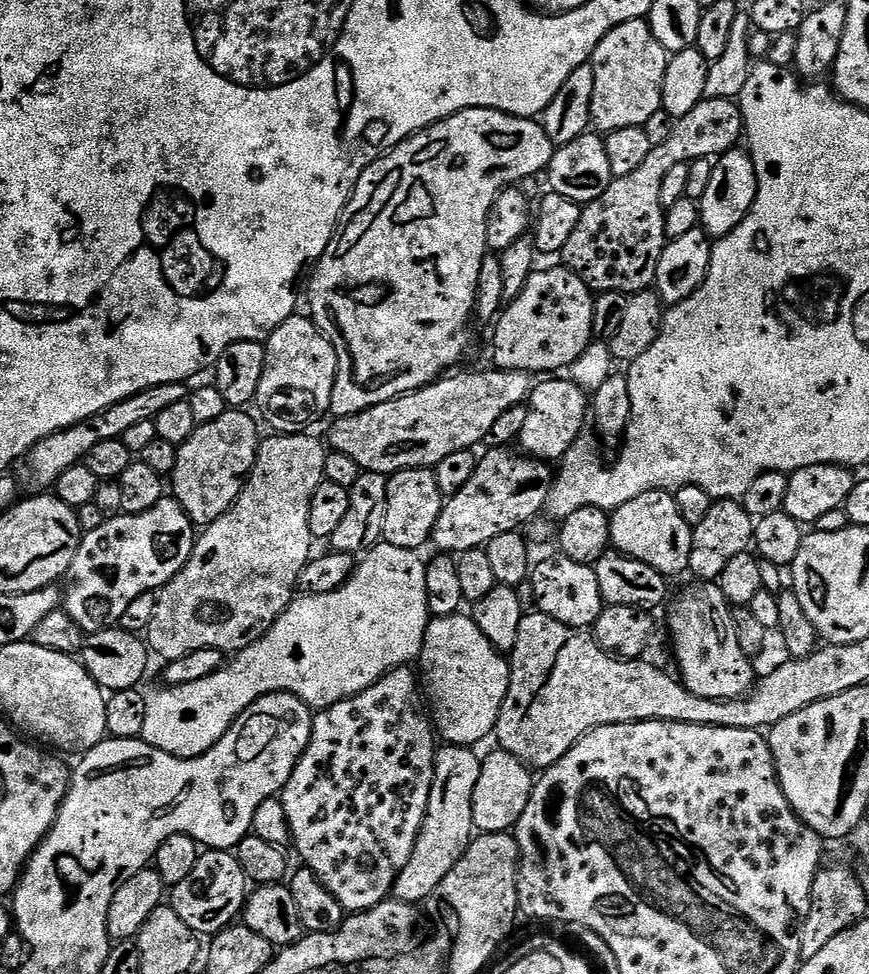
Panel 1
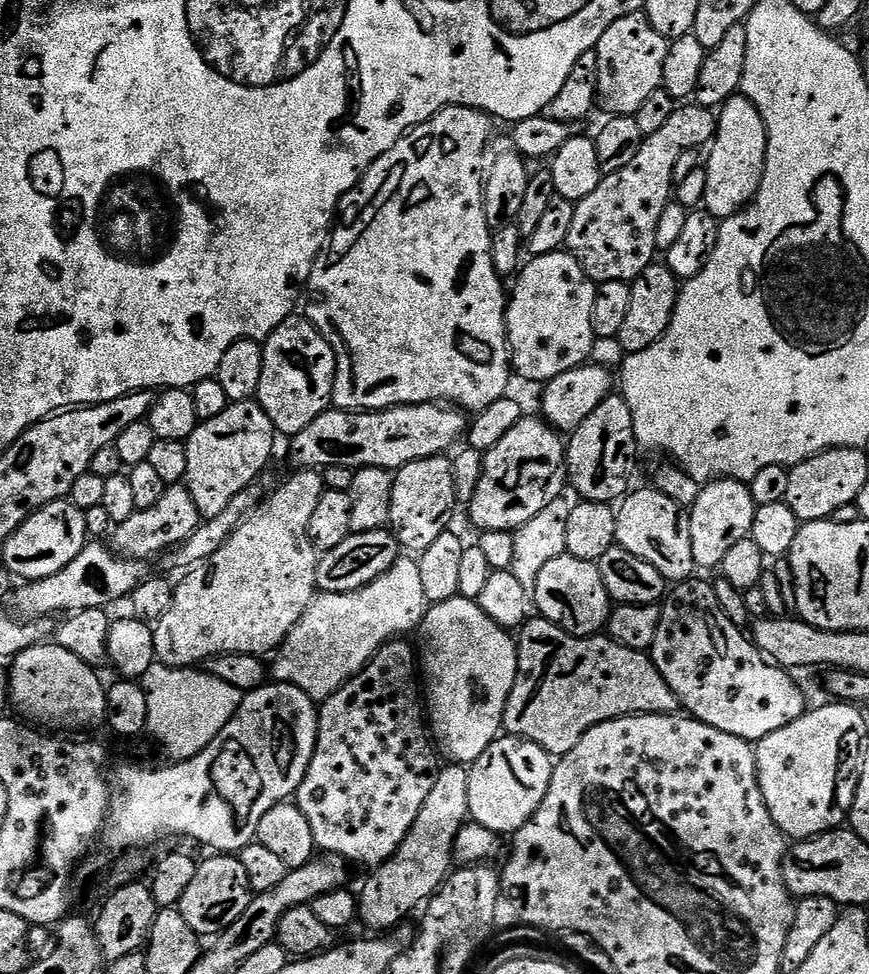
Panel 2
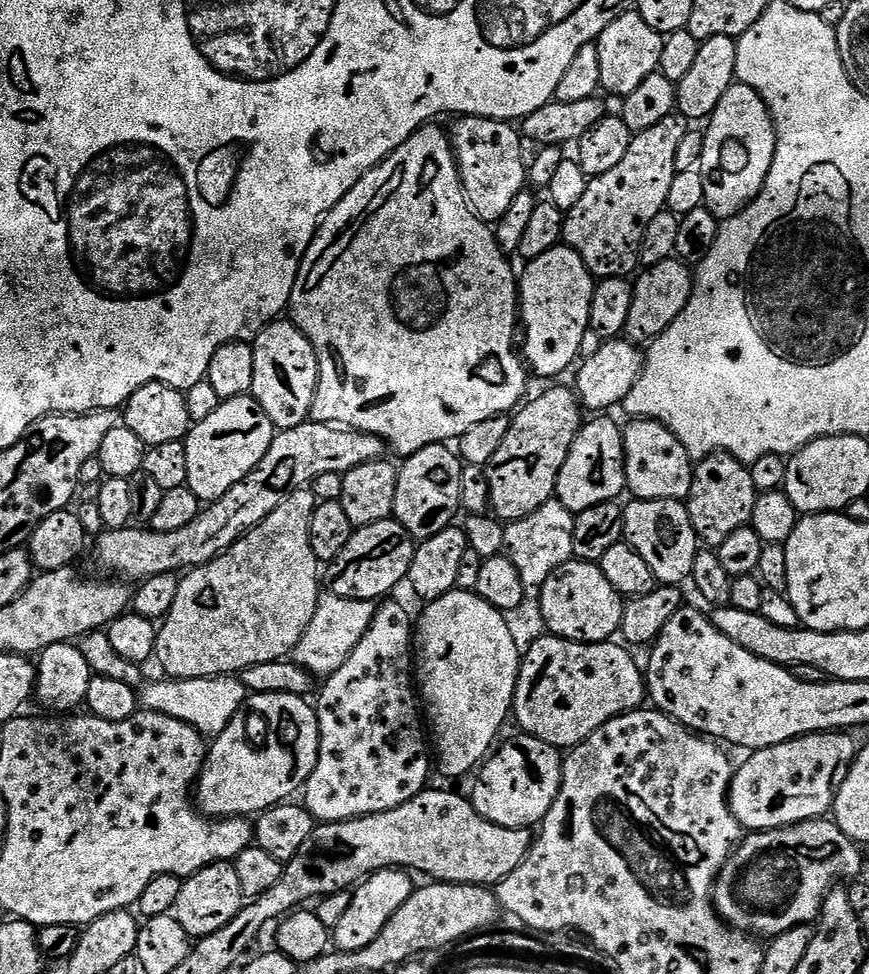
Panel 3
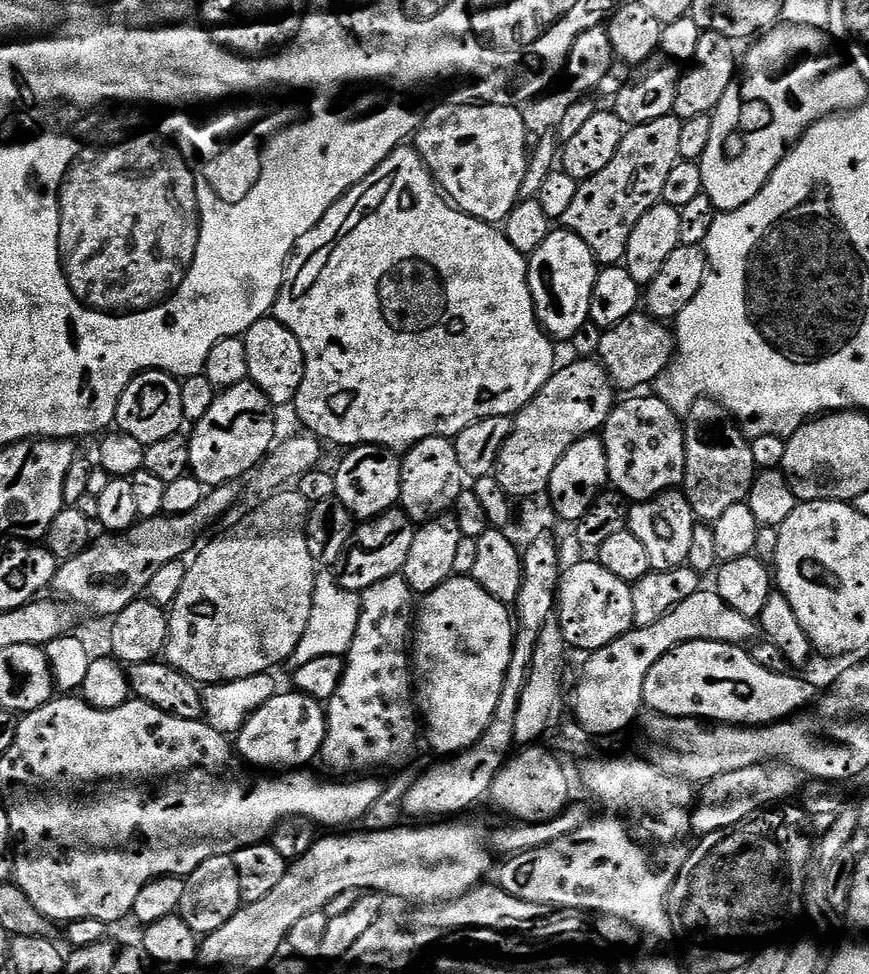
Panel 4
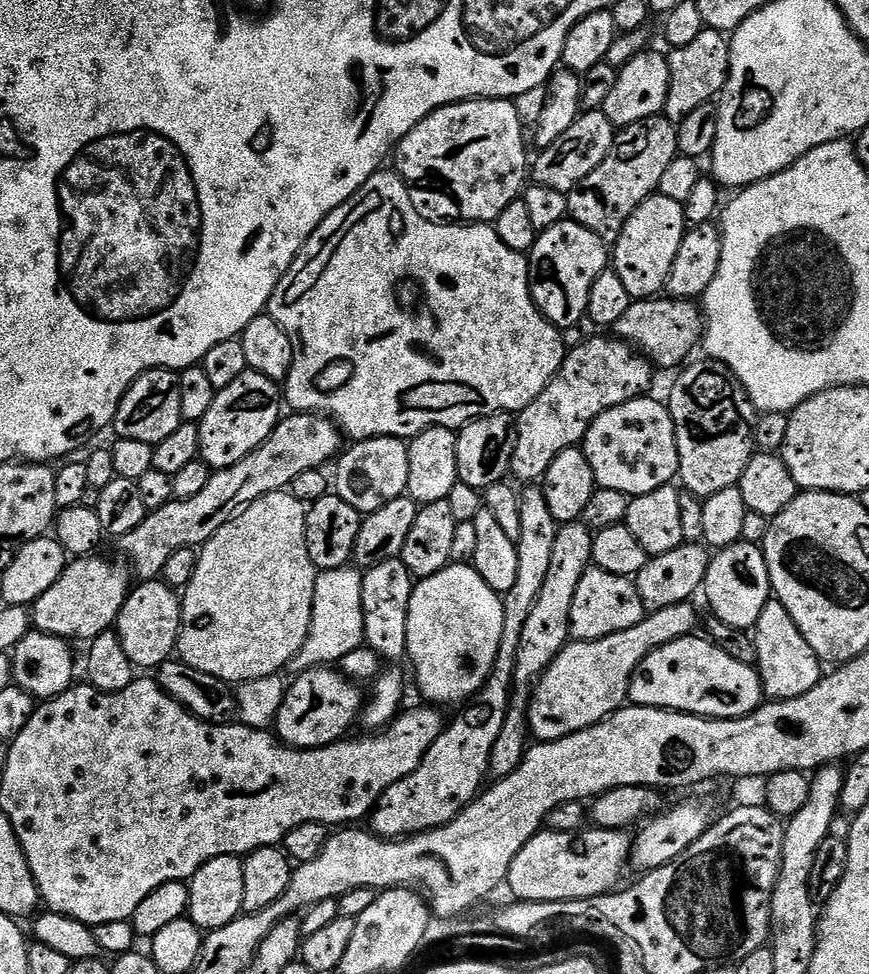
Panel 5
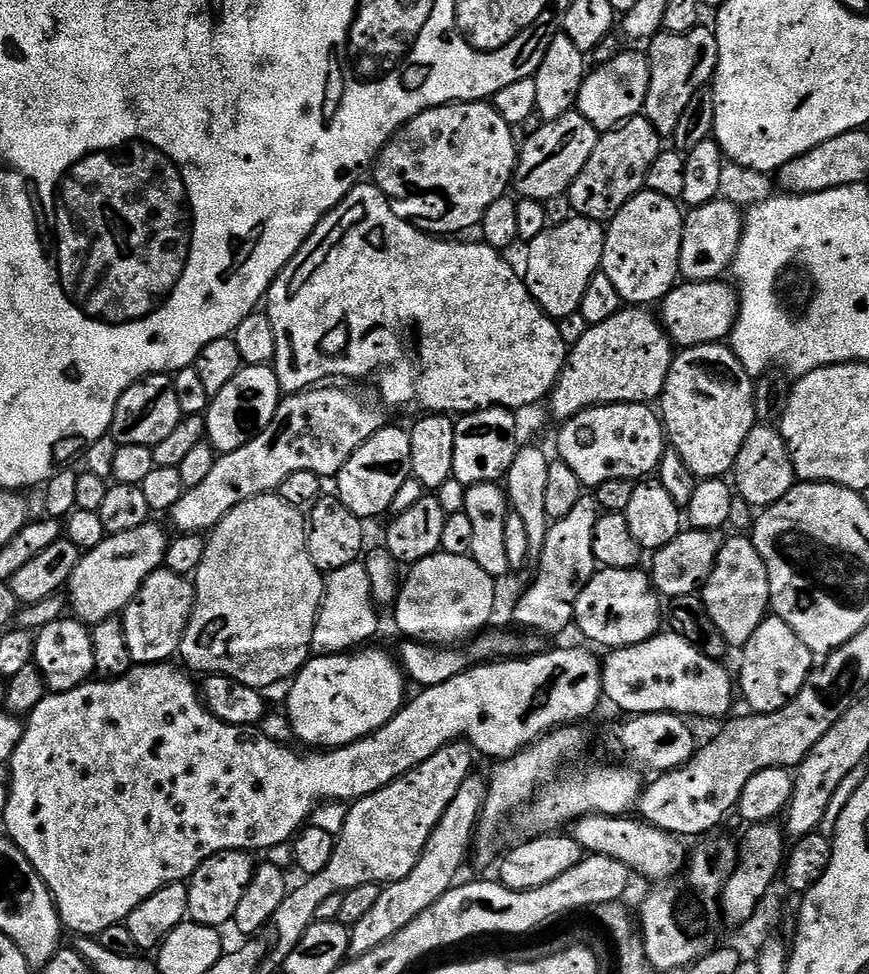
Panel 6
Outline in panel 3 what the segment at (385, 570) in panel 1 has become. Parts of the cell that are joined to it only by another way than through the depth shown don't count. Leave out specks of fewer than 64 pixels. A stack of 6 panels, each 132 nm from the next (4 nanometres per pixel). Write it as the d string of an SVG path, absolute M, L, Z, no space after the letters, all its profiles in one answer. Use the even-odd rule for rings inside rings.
M331 594L321 595L314 618L310 626L306 626L306 634L302 634L296 647L294 653L296 663L317 677L331 676L333 672L339 670L342 662L346 662L346 658L350 658L354 646L358 646L362 634L366 634L376 610L377 605L370 600L347 600ZM234 676L186 680L160 678L160 681L148 685L144 692L142 690L142 702L149 711L165 713L167 716L185 721L206 736L219 735L245 703L247 696L246 687Z

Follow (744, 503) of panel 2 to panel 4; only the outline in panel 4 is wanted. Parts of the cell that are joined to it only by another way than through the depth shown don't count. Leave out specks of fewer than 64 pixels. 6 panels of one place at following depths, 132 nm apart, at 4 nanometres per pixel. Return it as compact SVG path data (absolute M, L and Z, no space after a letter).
M707 398L697 399L689 410L684 426L684 449L686 450L686 466L684 467L684 482L682 491L690 502L692 512L697 521L714 522L730 510L730 506L738 506L747 501L750 486L757 474L756 463L749 437L745 436L740 425L728 415L723 404L713 402Z

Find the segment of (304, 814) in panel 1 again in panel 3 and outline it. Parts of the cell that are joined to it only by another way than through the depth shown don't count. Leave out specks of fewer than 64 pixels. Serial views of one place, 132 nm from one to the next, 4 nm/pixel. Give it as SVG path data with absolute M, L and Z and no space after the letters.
M384 602L377 607L366 634L362 634L362 638L358 642L358 646L354 646L350 658L346 658L346 662L342 662L339 670L333 672L323 681L324 689L320 692L320 704L315 705L316 717L320 723L320 753L318 762L302 789L302 803L308 809L313 821L329 824L330 822L362 818L370 814L394 810L398 806L402 806L402 802L410 802L410 798L414 798L429 787L428 771L431 768L433 771L434 764L430 759L430 744L426 739L426 724L422 719L422 708L418 703L418 685L414 679L414 616L411 616L402 605L388 603L392 602Z

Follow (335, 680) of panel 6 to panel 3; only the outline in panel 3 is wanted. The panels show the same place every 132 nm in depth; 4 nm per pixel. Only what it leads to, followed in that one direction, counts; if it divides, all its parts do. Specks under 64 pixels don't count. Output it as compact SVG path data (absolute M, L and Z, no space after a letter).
M252 694L247 697L246 702L234 714L225 729L211 741L204 757L204 768L200 771L200 779L194 785L195 803L205 816L209 818L252 818L265 812L268 808L273 808L275 804L285 803L289 798L295 797L292 796L295 792L297 795L303 789L318 762L318 754L320 753L320 723L316 717L315 707L311 703L308 705L308 702L305 697L294 694Z

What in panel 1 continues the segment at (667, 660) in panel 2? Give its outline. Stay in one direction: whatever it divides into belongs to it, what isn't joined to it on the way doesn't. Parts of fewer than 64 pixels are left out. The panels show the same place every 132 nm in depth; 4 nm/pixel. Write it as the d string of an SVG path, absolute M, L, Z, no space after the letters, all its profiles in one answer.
M696 580L689 588L684 588L667 605L668 608L668 636L672 639L672 652L676 655L676 664L680 667L679 679L698 698L711 700L739 700L747 696L757 683L758 675L752 669L753 661L742 650L738 642L738 634L732 625L733 609L722 594L719 583L710 580Z

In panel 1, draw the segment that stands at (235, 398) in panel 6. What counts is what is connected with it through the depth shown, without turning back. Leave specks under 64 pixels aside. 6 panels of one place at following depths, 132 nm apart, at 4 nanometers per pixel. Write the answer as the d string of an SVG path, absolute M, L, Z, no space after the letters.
M244 410L226 411L222 418L199 425L192 437L178 447L178 462L170 477L170 492L197 526L212 524L230 510L244 489L245 477L256 464L262 433L248 414Z

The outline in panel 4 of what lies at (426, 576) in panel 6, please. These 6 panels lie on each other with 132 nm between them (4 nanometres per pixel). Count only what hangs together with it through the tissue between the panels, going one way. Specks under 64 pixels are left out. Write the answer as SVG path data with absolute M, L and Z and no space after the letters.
M456 576L447 580L445 584L427 593L421 600L424 601L421 604L419 601L418 611L414 616L414 699L419 715L422 717L423 731L424 728L428 731L429 746L437 752L437 757L447 758L474 746L474 742L478 742L478 738L482 738L482 734L486 734L486 730L494 718L494 710L498 710L498 698L502 698L502 686L506 682L506 670L510 666L512 657L514 616L509 605L498 602L498 598L490 598L490 594L486 594L486 590L482 590L482 586L478 586L475 580L466 576Z

